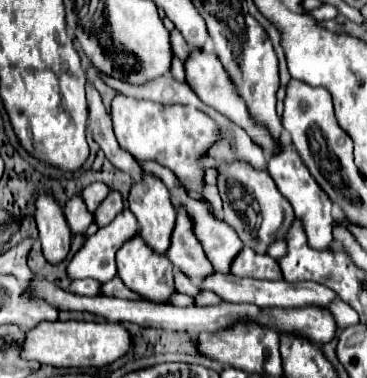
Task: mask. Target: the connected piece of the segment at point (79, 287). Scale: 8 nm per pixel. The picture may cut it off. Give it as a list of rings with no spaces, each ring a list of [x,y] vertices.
[[[81,279],[81,281],[73,281],[69,289],[77,295],[93,297],[93,295],[101,293],[101,283],[95,283],[95,279]]]

